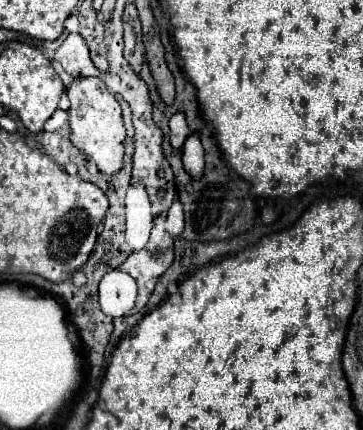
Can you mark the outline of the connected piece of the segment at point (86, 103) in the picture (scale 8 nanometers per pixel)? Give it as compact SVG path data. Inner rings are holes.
M74 78L68 86L68 98L70 98L70 128L72 128L72 142L76 148L80 148L84 154L92 156L98 170L104 174L116 174L122 168L122 156L124 156L124 124L122 124L122 110L116 102L114 94L106 88L106 84L100 78Z

